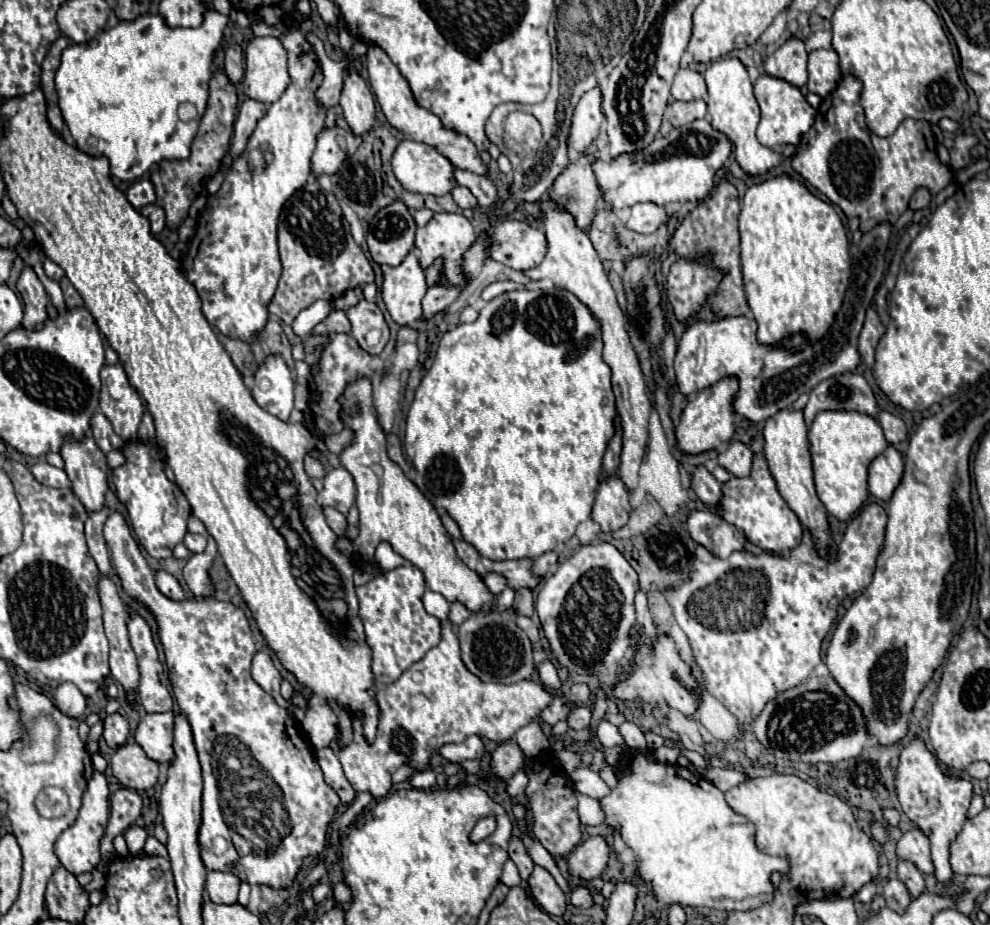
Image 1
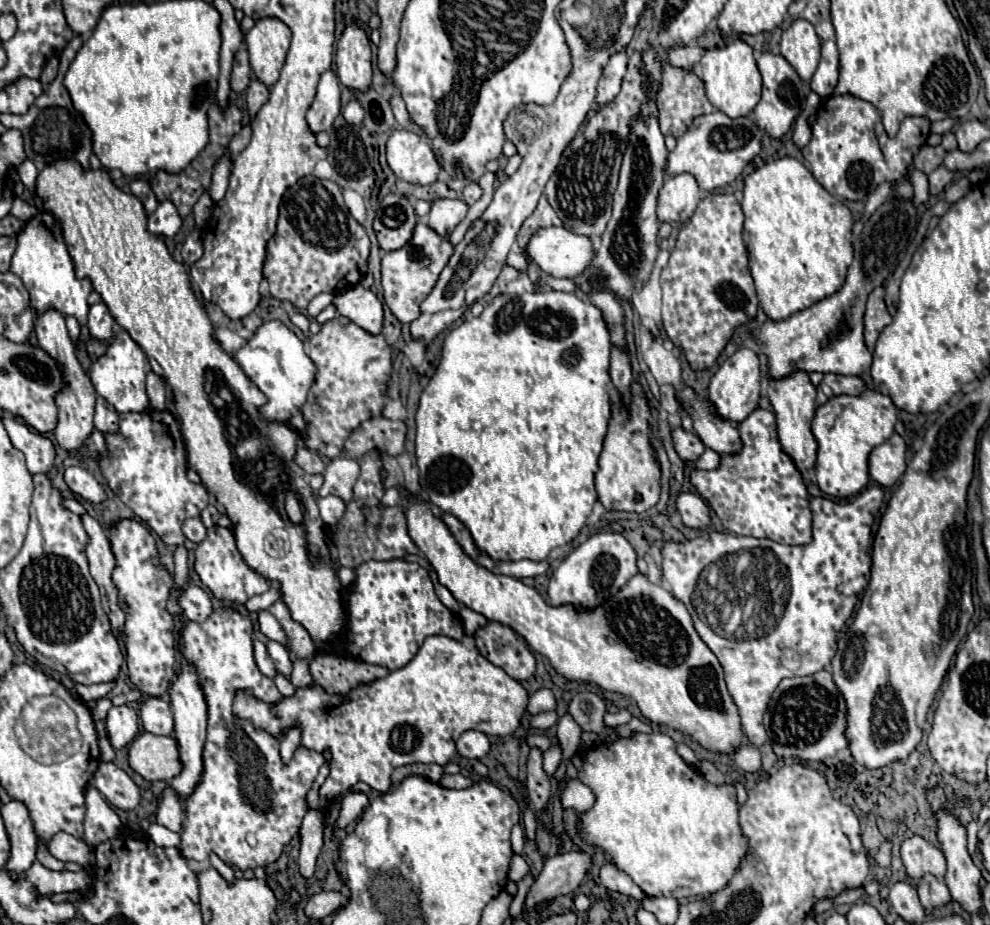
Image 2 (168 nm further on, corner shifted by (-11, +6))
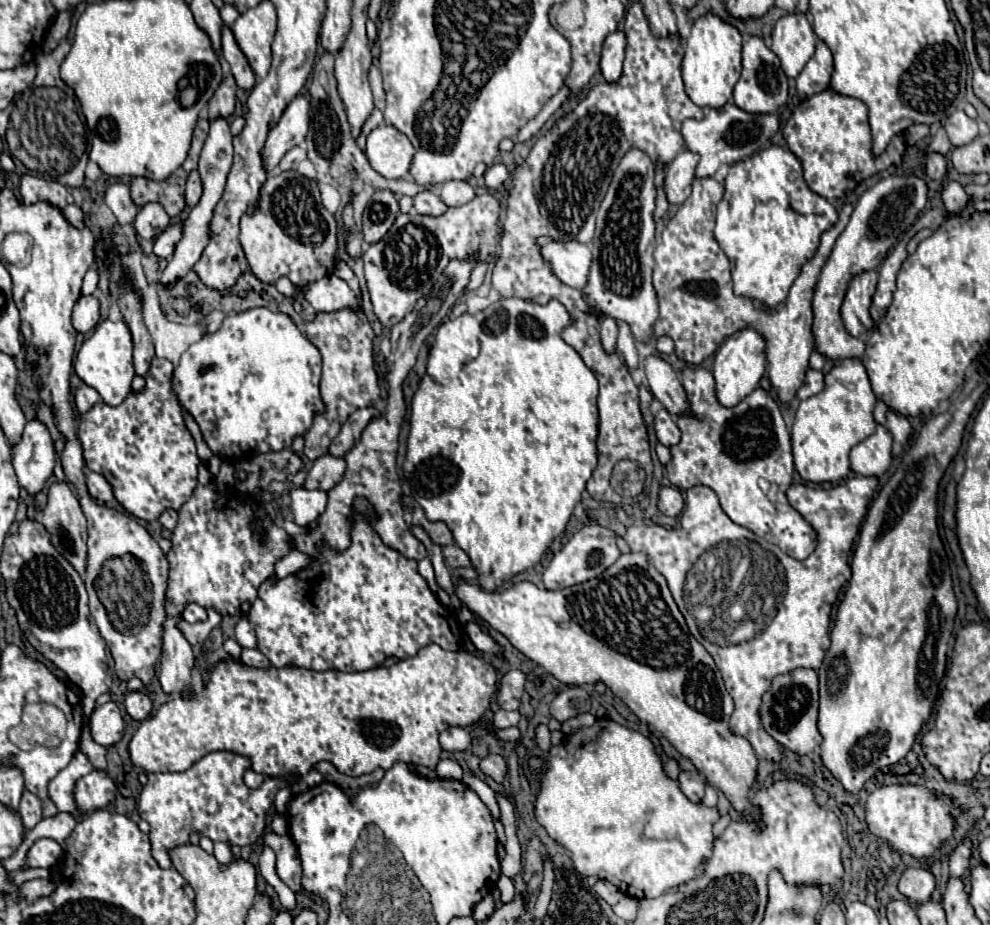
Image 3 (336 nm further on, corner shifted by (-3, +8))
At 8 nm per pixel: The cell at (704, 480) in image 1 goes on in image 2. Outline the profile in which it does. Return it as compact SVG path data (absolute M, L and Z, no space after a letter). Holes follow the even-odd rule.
M675 428L671 432L671 438L673 438L673 444L675 444L675 452L683 460L697 460L705 450L703 442L695 434L687 432L685 428Z

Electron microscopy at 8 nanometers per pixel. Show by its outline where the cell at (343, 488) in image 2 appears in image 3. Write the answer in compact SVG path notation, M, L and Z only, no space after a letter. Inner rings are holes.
M325 454L323 458L317 458L313 462L313 468L309 470L307 480L305 480L305 488L329 492L331 488L335 488L343 480L345 468L347 468L347 464L343 458L335 458L331 454Z

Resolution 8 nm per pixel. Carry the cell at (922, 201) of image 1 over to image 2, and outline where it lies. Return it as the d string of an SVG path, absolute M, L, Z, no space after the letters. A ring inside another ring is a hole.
M943 166L935 168L935 170L929 174L929 192L931 192L933 196L939 194L939 192L943 192L945 186L953 182L953 178L955 178L955 172L951 172L951 170L943 168Z

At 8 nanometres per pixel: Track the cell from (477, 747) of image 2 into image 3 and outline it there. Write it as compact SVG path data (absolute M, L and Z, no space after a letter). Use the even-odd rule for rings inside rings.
M447 728L441 736L439 736L441 748L449 750L449 752L463 752L471 748L471 734L465 728Z

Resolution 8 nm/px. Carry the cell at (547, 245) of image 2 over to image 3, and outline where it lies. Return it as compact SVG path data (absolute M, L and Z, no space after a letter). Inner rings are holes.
M549 236L537 238L543 260L551 266L553 274L571 288L581 290L587 282L591 266L591 248L579 240L557 242Z

